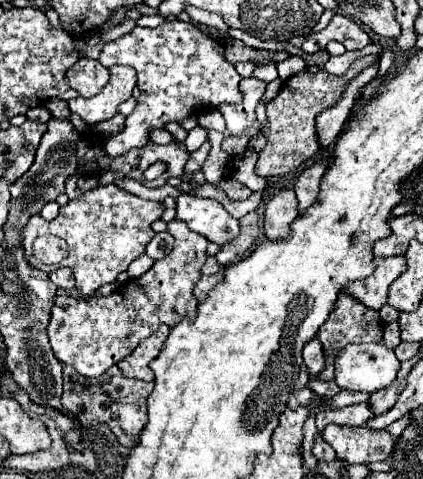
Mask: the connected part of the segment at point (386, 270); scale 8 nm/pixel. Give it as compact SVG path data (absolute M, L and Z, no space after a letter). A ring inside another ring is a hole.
M389 256L389 258L377 258L377 268L371 276L365 280L351 282L345 292L355 296L359 302L363 302L371 310L381 310L387 304L387 292L395 278L399 278L407 268L407 262L403 256Z

